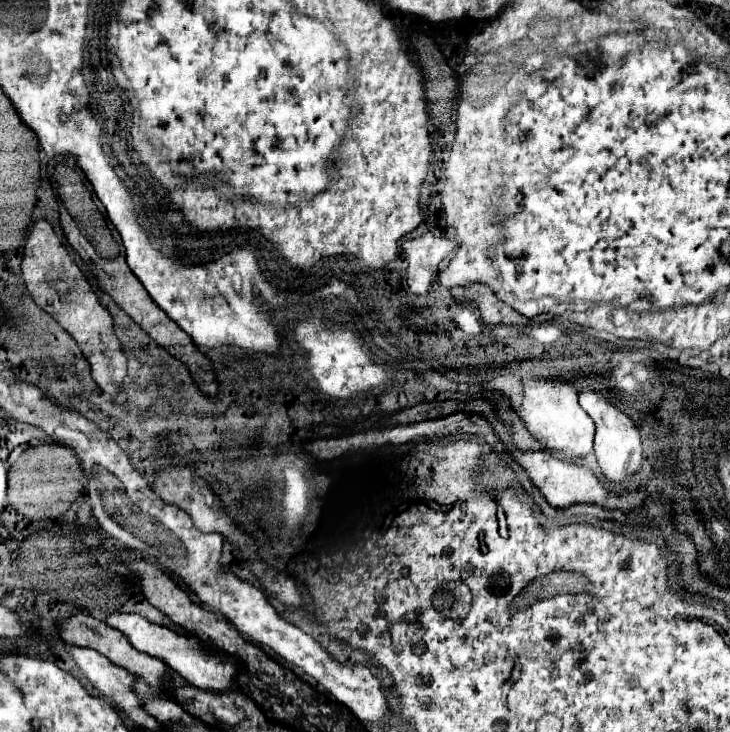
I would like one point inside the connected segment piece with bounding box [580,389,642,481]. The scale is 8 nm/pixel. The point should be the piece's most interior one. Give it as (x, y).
(617, 445)

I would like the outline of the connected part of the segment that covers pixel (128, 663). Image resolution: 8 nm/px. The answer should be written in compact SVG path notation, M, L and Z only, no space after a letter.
M82 611L72 613L72 615L66 617L66 619L58 619L58 621L54 621L54 625L56 625L56 631L58 631L58 635L60 635L60 639L62 639L64 643L68 643L68 645L78 645L78 647L90 647L90 649L98 651L100 655L104 655L104 657L106 657L108 661L112 661L114 665L118 665L118 667L126 669L128 673L132 673L132 675L136 677L134 691L136 691L140 697L142 697L142 689L158 689L158 695L152 695L152 697L162 697L162 695L166 695L164 689L160 689L160 673L168 673L168 667L164 665L164 661L160 661L160 659L156 659L156 657L150 657L150 655L146 655L146 653L136 651L136 649L128 643L128 639L126 639L122 633L118 633L118 629L112 629L112 627L108 627L104 621L98 621L98 619L94 619L92 615L82 613Z

